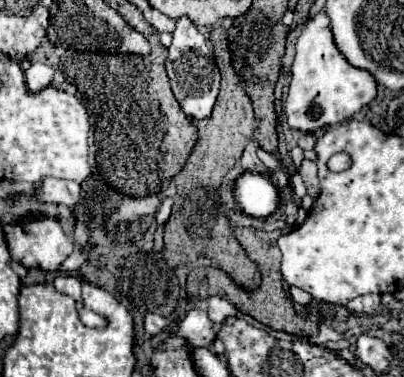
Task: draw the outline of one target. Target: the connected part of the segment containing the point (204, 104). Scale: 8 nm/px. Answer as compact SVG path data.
M180 17L176 21L176 31L172 33L172 37L174 39L172 45L168 47L168 57L166 57L166 71L170 77L174 97L188 117L206 119L212 113L220 89L220 71L214 63L206 37L198 31L198 27L188 17Z

